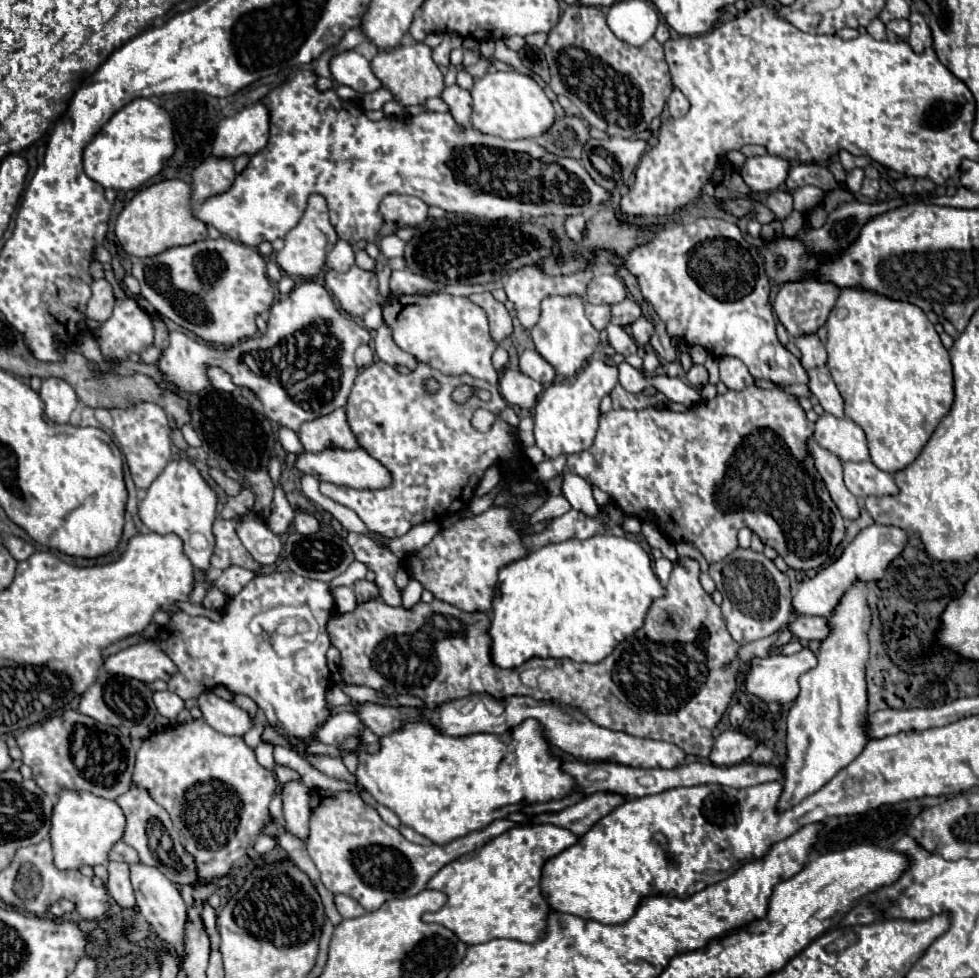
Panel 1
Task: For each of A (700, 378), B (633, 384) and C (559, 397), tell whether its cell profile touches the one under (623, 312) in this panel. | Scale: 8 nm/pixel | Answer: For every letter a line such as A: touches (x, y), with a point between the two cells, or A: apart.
A: apart
B: apart
C: apart

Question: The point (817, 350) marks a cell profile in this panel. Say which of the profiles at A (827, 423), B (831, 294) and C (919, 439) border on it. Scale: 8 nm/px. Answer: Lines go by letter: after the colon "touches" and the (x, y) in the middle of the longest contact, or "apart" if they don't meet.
A: apart
B: touches (804, 335)
C: touches (826, 353)

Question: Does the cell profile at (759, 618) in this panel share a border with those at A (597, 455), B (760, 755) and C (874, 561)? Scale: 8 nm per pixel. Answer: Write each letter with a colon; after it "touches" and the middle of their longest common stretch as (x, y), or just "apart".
A: touches (724, 558)
B: apart
C: touches (791, 600)

